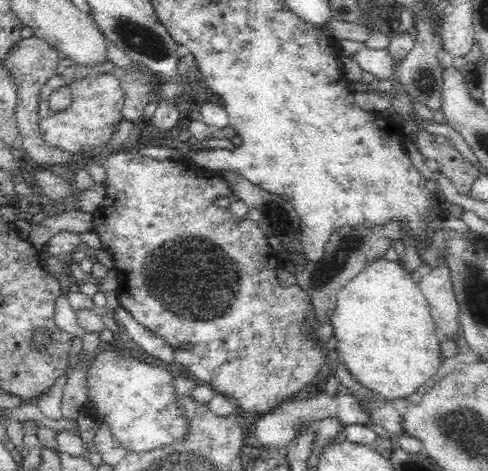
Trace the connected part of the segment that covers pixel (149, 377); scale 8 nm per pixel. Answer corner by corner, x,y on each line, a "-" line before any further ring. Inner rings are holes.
98,352
88,372
88,396
100,420
106,420
110,433
127,450
142,453
178,442
186,432
186,416
178,406
168,370
138,362
134,358
118,358
120,352

